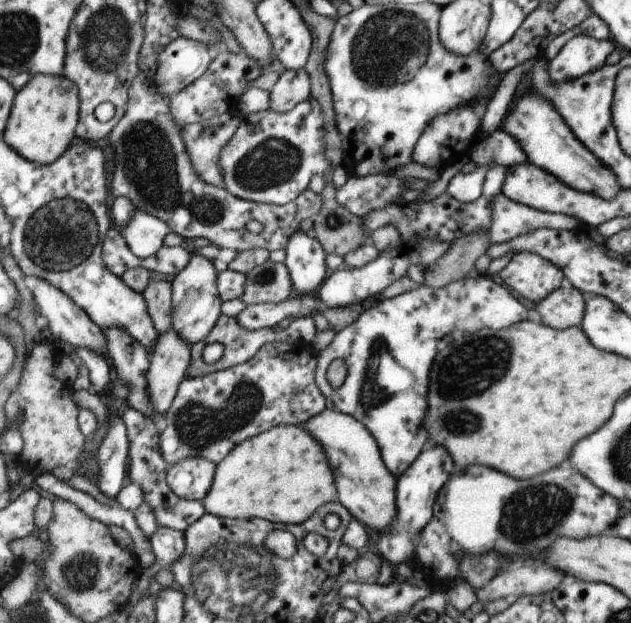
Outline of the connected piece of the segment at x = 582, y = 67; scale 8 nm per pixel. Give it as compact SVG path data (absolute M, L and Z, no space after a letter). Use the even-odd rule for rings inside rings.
M585 34L569 38L559 52L547 60L553 84L563 84L565 80L573 80L601 68L614 48L614 42L597 40Z

